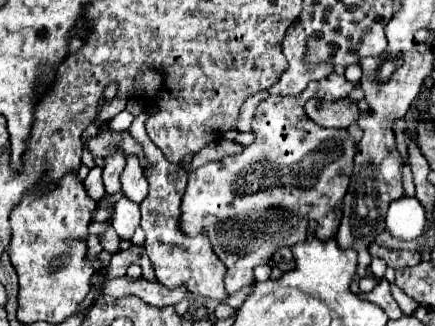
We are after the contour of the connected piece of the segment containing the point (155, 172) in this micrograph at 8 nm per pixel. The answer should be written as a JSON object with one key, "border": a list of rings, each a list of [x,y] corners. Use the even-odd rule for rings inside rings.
{"border":[[[148,110],[140,112],[134,118],[130,132],[132,132],[132,136],[136,136],[136,140],[140,140],[140,144],[144,144],[144,152],[148,152],[148,160],[152,160],[152,166],[154,166],[154,168],[146,170],[146,180],[148,180],[150,192],[144,198],[144,202],[140,204],[140,212],[142,212],[140,226],[146,232],[146,254],[152,262],[156,278],[170,290],[184,286],[190,296],[226,300],[228,298],[228,294],[224,290],[226,266],[214,254],[208,236],[204,236],[204,234],[200,234],[196,238],[184,236],[176,224],[176,220],[180,216],[178,210],[180,210],[180,200],[182,200],[184,188],[186,188],[188,172],[180,164],[168,162],[164,158],[164,154],[160,152],[160,148],[156,148],[156,144],[152,144],[152,140],[148,140],[148,134],[144,130],[148,116],[150,116]]]}

